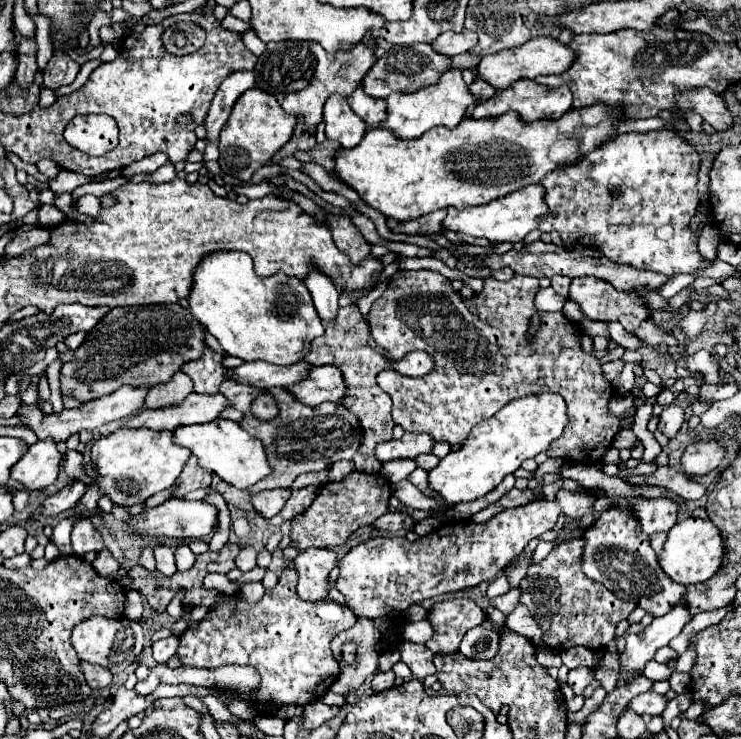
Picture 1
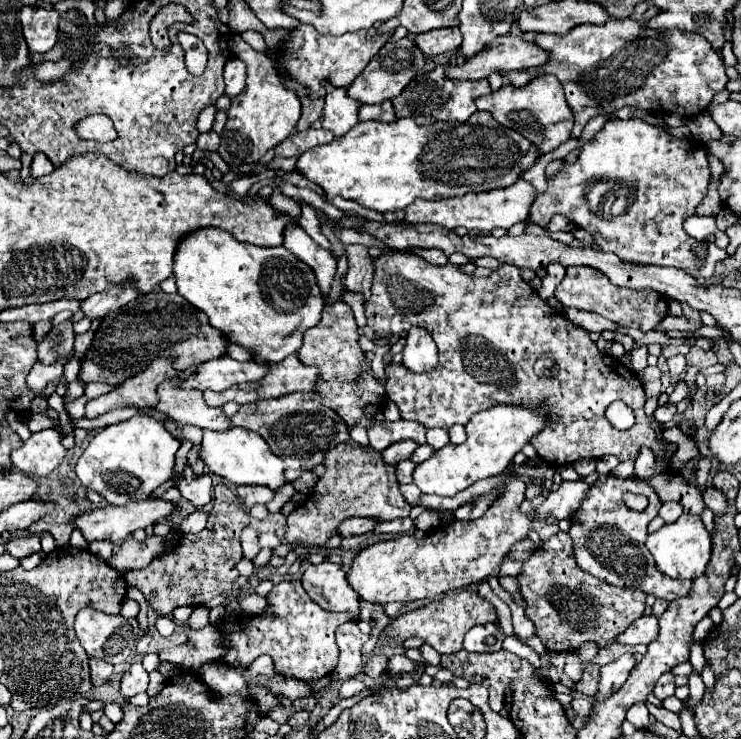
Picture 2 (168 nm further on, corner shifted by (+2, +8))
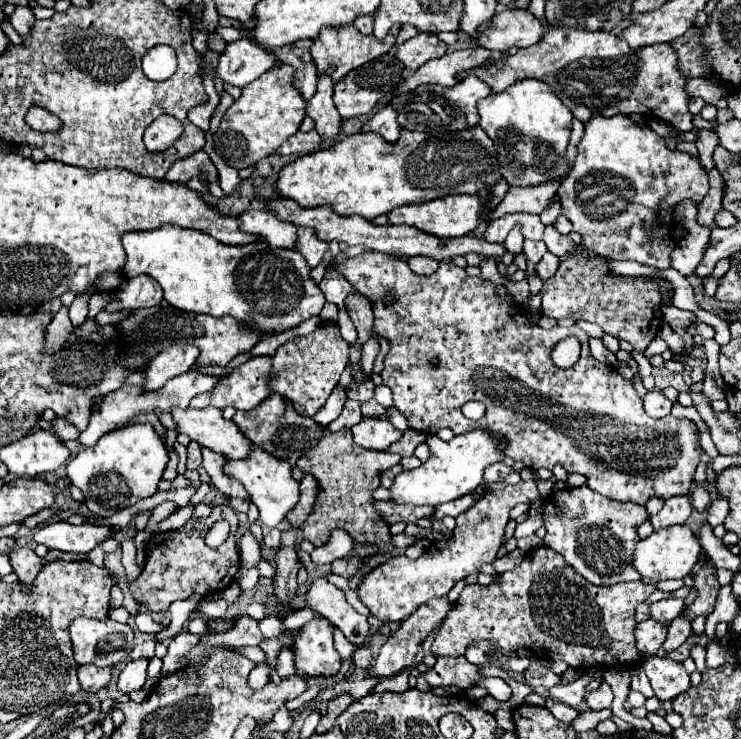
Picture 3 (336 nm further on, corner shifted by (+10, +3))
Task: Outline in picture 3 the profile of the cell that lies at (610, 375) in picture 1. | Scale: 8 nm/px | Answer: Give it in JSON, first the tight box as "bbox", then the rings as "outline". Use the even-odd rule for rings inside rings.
{"bbox":[542,256,662,352],"outline":[[[574,256],[568,258],[566,262],[560,262],[558,272],[544,282],[542,288],[542,312],[550,318],[562,320],[562,318],[572,318],[572,320],[586,320],[592,324],[598,324],[604,334],[612,334],[620,340],[628,340],[636,352],[644,352],[648,344],[656,338],[660,326],[662,326],[662,296],[654,284],[650,284],[646,278],[612,278],[606,276],[608,268],[594,258],[586,256]]]}

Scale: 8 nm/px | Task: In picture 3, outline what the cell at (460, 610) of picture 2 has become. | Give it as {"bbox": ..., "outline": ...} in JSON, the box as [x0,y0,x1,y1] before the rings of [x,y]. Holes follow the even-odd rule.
{"bbox":[434,546,656,668],"outline":[[[548,546],[534,548],[528,552],[520,566],[510,572],[498,574],[498,578],[490,586],[472,584],[466,586],[444,618],[434,642],[434,656],[460,656],[466,646],[476,640],[492,640],[502,650],[520,650],[530,648],[538,658],[544,660],[562,660],[570,668],[588,668],[592,664],[598,666],[626,666],[628,662],[638,662],[642,656],[634,644],[634,610],[640,602],[644,602],[656,588],[652,584],[638,582],[620,582],[614,586],[592,586],[580,574],[572,570],[564,562],[564,558]]]}

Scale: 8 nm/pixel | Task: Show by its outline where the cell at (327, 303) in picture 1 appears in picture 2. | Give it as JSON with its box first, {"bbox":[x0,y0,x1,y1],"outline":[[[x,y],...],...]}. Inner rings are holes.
{"bbox":[284,223,336,295],"outline":[[[288,223],[288,227],[284,229],[284,247],[314,269],[322,293],[328,295],[330,283],[336,275],[336,259],[332,257],[332,253],[314,243],[312,237],[300,225],[294,223]]]}

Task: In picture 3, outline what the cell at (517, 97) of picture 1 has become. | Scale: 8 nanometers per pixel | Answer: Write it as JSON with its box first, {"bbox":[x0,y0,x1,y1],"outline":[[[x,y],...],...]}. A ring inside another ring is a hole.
{"bbox":[478,80,572,186],"outline":[[[522,80],[512,84],[508,90],[500,94],[490,94],[488,98],[478,102],[480,126],[494,140],[498,158],[500,158],[500,174],[510,186],[536,186],[554,178],[564,178],[568,174],[568,166],[564,160],[566,144],[572,130],[572,112],[562,104],[560,98],[548,88],[548,84],[540,80]]]}

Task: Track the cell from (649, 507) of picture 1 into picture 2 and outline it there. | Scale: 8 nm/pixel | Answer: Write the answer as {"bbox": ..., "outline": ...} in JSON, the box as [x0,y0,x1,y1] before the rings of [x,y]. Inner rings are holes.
{"bbox":[660,501,682,523],"outline":[[[666,501],[666,503],[660,507],[660,517],[664,519],[664,523],[676,521],[680,515],[682,515],[682,505],[676,503],[676,501]]]}

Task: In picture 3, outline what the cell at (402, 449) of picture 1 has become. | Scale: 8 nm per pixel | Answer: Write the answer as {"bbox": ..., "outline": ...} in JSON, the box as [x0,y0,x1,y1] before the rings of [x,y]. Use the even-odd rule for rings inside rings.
{"bbox":[352,418,402,450],"outline":[[[364,418],[352,428],[354,442],[366,450],[386,450],[390,444],[402,438],[402,432],[396,430],[388,420]]]}

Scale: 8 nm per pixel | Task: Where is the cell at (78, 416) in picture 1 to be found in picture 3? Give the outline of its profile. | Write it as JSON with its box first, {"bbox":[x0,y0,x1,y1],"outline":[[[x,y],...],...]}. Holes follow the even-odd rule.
{"bbox":[142,346,198,392],"outline":[[[170,346],[150,362],[150,366],[146,368],[146,382],[142,388],[146,392],[162,388],[170,378],[188,372],[190,366],[196,362],[196,358],[198,358],[196,346]]]}

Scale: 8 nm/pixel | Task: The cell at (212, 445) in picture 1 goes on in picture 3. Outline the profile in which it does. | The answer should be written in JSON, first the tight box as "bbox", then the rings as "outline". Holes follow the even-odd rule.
{"bbox":[224,448,298,528],"outline":[[[252,448],[244,460],[226,460],[224,474],[232,476],[232,480],[240,480],[248,490],[252,502],[260,510],[260,522],[268,528],[278,526],[284,516],[298,502],[298,482],[292,478],[290,464],[286,460],[278,460],[260,448]]]}

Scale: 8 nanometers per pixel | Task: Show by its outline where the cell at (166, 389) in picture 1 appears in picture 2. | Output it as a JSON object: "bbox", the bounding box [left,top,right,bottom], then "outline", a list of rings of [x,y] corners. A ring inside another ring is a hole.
{"bbox":[156,377,232,431],"outline":[[[180,377],[170,379],[158,387],[160,403],[156,405],[162,413],[172,417],[180,425],[194,425],[210,431],[228,431],[232,427],[230,419],[224,415],[222,407],[208,407],[200,391],[184,391],[176,387]]]}

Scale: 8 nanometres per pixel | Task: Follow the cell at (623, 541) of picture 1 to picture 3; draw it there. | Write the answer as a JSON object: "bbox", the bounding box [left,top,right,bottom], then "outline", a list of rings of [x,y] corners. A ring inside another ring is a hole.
{"bbox":[544,486,648,586],"outline":[[[588,486],[580,488],[564,488],[558,492],[552,492],[548,498],[544,498],[544,528],[548,534],[544,536],[544,544],[554,548],[558,554],[564,556],[564,560],[590,584],[596,586],[612,586],[616,582],[628,582],[636,580],[640,582],[642,576],[632,568],[632,550],[638,544],[638,526],[648,520],[648,512],[644,506],[638,504],[622,504],[616,500],[608,500],[606,496],[600,496],[598,492],[590,490]]]}

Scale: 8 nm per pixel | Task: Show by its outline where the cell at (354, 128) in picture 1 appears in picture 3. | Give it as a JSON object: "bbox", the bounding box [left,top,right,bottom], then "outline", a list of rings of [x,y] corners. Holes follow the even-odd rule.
{"bbox":[306,72,344,138],"outline":[[[326,72],[318,78],[318,92],[306,104],[306,114],[314,120],[314,128],[322,138],[336,138],[344,122],[332,102],[332,90],[334,82]]]}

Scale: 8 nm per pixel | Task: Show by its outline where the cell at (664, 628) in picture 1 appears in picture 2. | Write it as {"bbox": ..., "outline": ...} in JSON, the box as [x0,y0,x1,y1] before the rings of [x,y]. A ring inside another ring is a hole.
{"bbox":[596,653,636,699],"outline":[[[632,653],[622,655],[620,659],[616,659],[610,665],[600,667],[600,685],[598,685],[598,693],[596,699],[608,699],[612,697],[628,679],[628,673],[632,671],[632,667],[636,665]]]}

